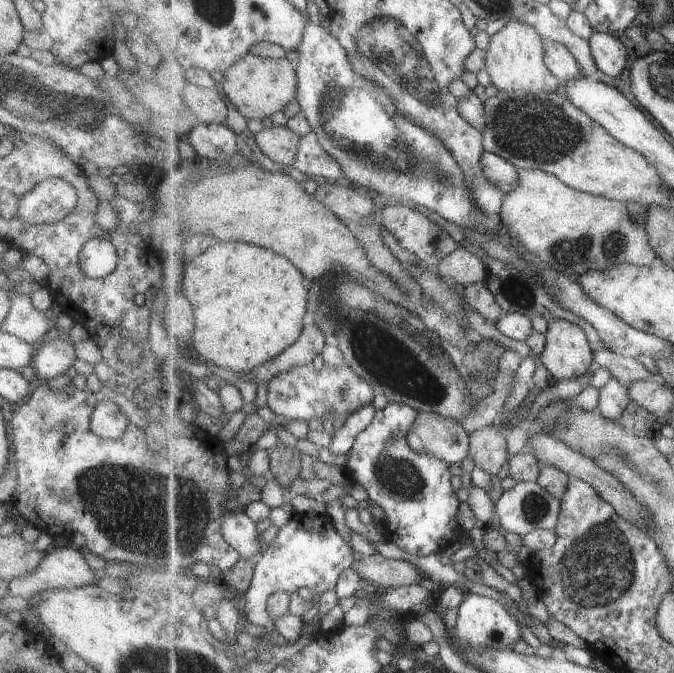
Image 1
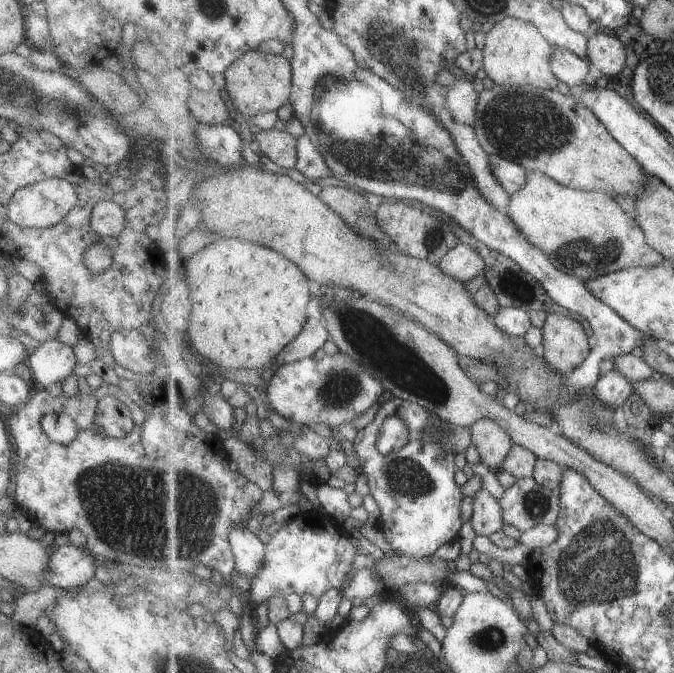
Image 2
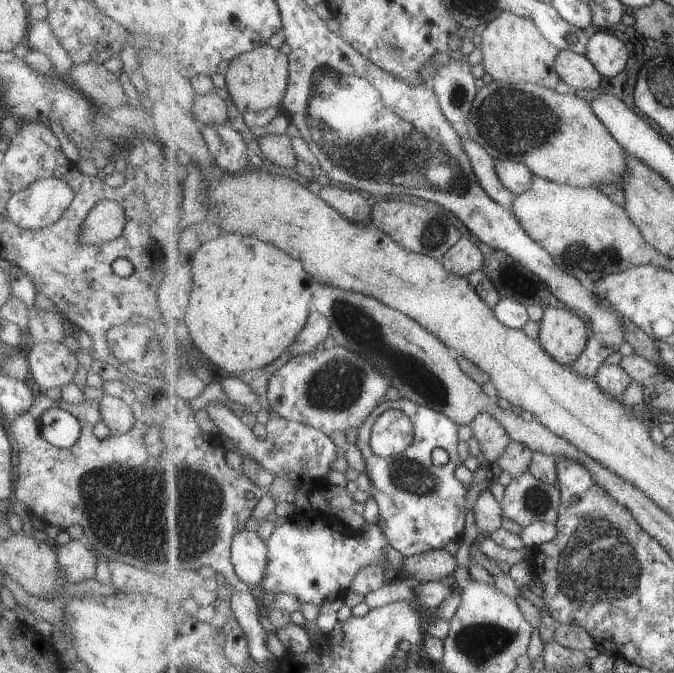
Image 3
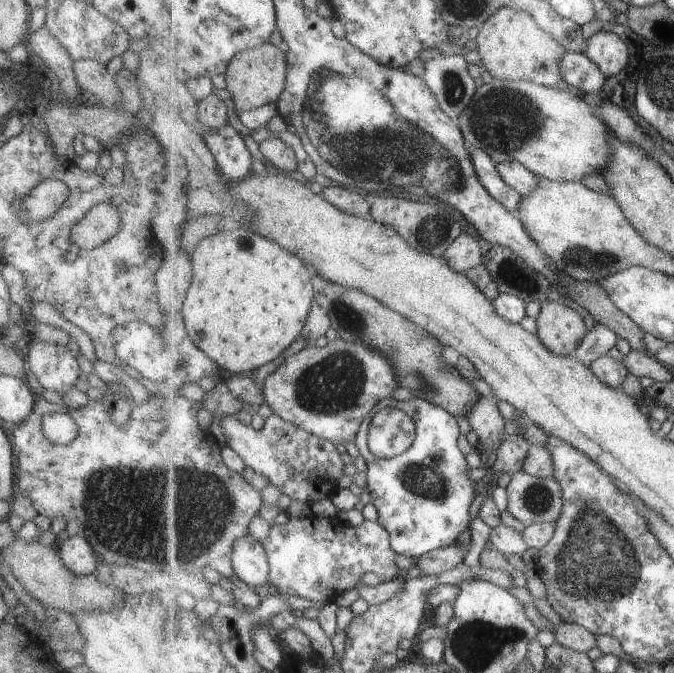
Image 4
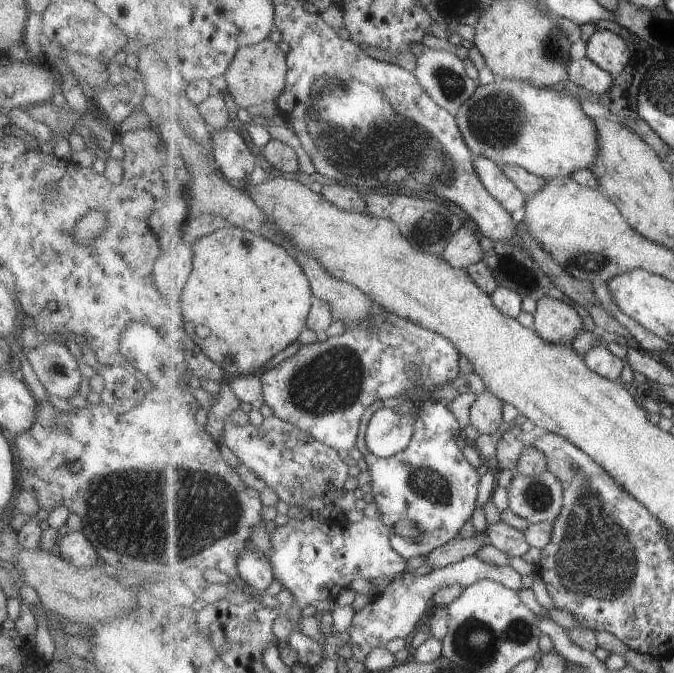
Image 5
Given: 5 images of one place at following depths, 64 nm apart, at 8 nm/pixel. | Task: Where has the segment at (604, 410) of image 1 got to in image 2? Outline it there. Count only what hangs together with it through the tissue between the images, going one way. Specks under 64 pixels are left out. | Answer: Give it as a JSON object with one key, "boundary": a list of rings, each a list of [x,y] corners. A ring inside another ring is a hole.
{"boundary":[[[614,368],[600,376],[595,390],[601,401],[616,409],[622,407],[623,402],[631,396],[631,392],[635,391],[635,383]]]}

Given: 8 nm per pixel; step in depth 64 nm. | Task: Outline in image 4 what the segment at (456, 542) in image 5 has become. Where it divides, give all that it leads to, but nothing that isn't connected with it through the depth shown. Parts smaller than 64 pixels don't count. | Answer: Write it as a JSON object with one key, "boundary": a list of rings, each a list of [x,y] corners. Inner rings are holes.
{"boundary":[[[455,543],[451,546],[433,549],[414,560],[421,575],[436,575],[457,568],[465,560],[465,550],[461,548],[460,544]]]}

